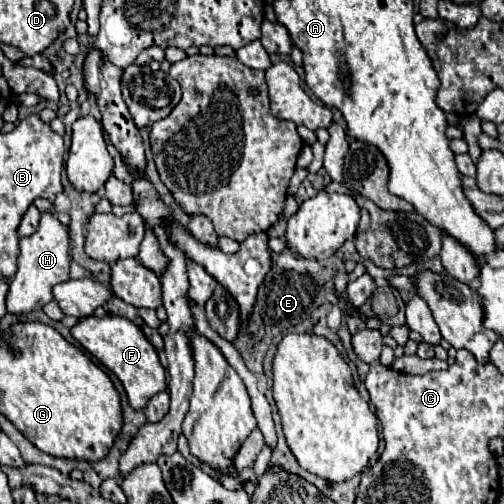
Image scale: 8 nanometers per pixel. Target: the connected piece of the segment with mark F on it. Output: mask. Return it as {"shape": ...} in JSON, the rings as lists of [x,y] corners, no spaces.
{"shape":[[[104,316],[104,318],[82,318],[74,328],[72,328],[72,336],[94,356],[98,358],[110,372],[114,372],[118,376],[118,380],[122,382],[126,396],[128,396],[128,404],[134,410],[142,410],[144,404],[148,404],[148,400],[152,396],[156,396],[158,392],[166,390],[166,370],[162,368],[160,360],[158,360],[158,352],[154,350],[154,346],[150,344],[150,340],[142,334],[142,330],[120,316]]]}

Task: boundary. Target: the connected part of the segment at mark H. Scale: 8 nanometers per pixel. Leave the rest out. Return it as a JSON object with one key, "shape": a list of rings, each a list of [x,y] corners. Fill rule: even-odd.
{"shape":[[[42,212],[38,230],[28,238],[20,238],[18,272],[10,282],[10,290],[6,296],[8,312],[26,314],[32,310],[40,310],[50,300],[54,300],[52,288],[68,280],[70,262],[72,262],[72,240],[68,228],[56,218],[54,212]]]}

